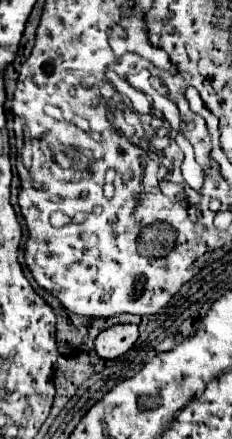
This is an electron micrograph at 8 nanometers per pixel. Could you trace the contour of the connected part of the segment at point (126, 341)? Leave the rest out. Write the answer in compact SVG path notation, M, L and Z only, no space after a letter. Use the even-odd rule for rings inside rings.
M116 324L110 326L108 330L100 332L98 338L94 340L96 354L104 360L114 360L128 352L138 338L138 326L134 324Z

